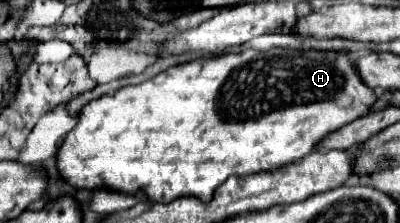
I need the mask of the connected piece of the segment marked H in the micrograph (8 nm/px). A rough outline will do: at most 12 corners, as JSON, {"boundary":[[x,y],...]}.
{"boundary":[[346,49],[198,57],[92,99],[74,187],[210,201],[376,93]]}

